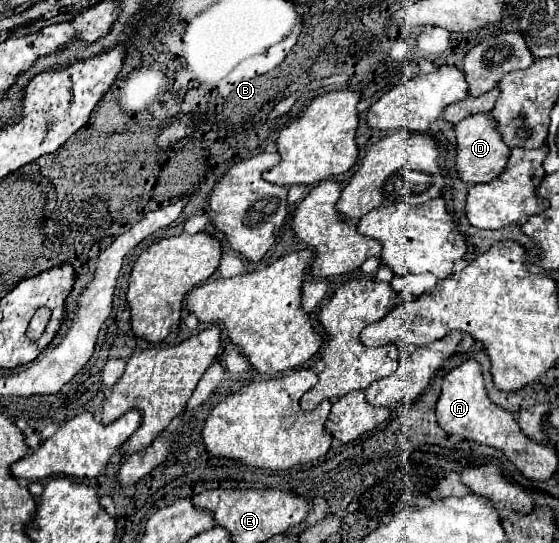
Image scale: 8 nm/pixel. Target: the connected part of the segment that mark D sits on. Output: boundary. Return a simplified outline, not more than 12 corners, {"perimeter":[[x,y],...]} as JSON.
{"perimeter":[[493,118],[455,124],[455,170],[465,184],[491,182],[509,148]]}

